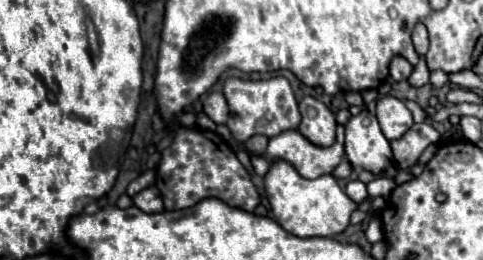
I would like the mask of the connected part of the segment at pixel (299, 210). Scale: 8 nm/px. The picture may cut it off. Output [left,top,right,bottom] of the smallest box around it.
[265,162,369,238]

